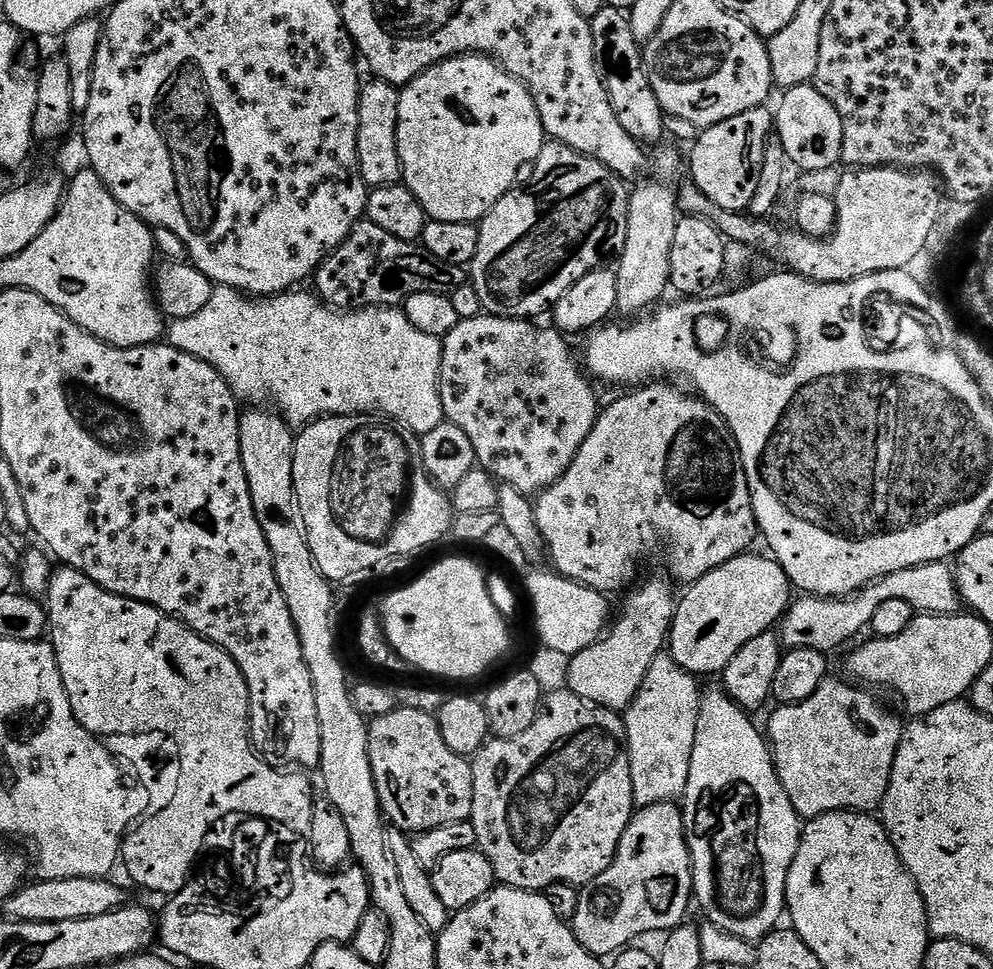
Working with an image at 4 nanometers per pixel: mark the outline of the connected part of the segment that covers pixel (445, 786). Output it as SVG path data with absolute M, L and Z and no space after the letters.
M396 707L390 714L368 725L368 757L376 783L380 807L393 829L409 834L434 830L446 822L471 820L474 802L474 774L469 757L454 754L442 738L439 719L431 712Z

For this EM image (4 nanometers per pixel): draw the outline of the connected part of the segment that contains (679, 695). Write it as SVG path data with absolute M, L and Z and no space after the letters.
M671 654L654 658L638 694L623 713L628 735L630 778L637 805L666 804L681 799L690 778L694 734L698 730L698 706L702 688L697 677L682 670Z

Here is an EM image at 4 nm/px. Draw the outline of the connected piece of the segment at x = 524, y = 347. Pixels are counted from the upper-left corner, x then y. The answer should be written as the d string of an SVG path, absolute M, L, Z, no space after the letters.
M481 314L469 320L461 319L458 326L454 326L454 330L450 330L450 334L442 338L442 362L440 363L440 397L445 421L458 426L458 430L466 433L466 438L470 438L470 446L474 446L474 454L479 467L485 468L488 473L496 477L500 484L509 484L514 486L514 490L525 494L539 494L554 482L558 482L562 474L566 474L570 462L574 462L582 442L586 442L590 430L594 430L596 418L602 411L602 404L596 401L596 392L588 385L589 377L582 371L582 364L577 353L575 356L571 346L564 341L567 339L555 327L535 328L534 325L532 320L511 320L508 316L487 314Z

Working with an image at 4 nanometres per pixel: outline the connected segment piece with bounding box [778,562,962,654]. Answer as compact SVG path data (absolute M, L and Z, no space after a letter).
M944 562L923 564L917 568L886 574L881 580L867 584L851 596L829 598L801 595L784 613L778 635L785 649L813 648L825 654L832 654L835 648L842 647L855 632L860 632L863 628L865 631L871 625L878 606L890 602L890 598L902 598L902 602L910 602L910 606L917 613L929 616L953 615L959 609L956 607L961 607L962 604L960 592L956 589L953 569Z

